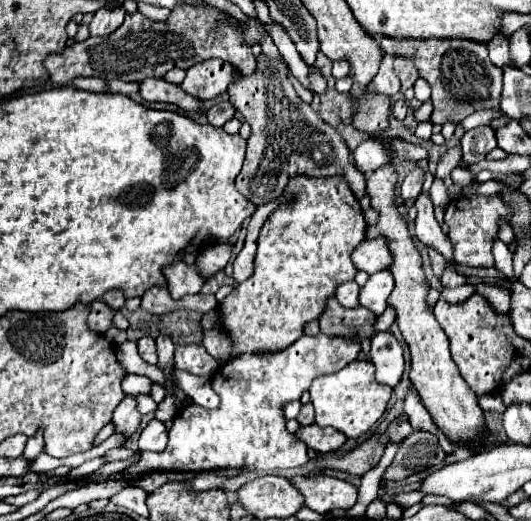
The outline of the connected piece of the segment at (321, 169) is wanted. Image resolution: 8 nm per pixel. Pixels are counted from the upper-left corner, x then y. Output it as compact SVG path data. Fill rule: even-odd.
M264 52L256 58L256 72L250 76L240 76L232 86L228 86L228 96L232 106L250 124L252 134L248 138L246 160L242 172L236 178L236 188L252 204L262 206L276 200L290 178L294 176L330 176L330 156L350 156L346 142L340 134L326 124L310 104L304 104L296 94L292 82L286 74L286 64L278 58L268 58Z

